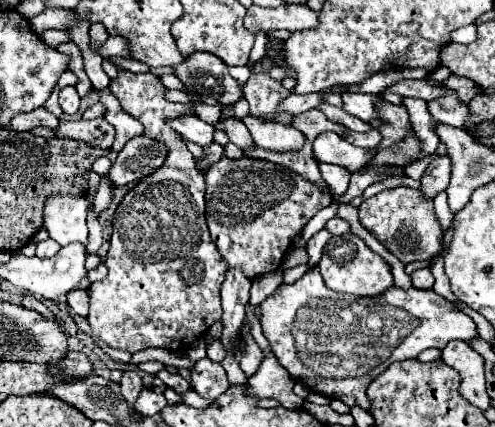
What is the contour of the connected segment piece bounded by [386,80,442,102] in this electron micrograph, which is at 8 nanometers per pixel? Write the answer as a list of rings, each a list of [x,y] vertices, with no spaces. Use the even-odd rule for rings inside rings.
[[[400,80],[392,86],[388,86],[386,92],[394,92],[394,94],[400,94],[400,96],[414,96],[414,98],[422,98],[426,102],[430,102],[432,98],[442,94],[438,88],[434,88],[434,86],[430,86],[428,82],[422,82],[422,80]]]

